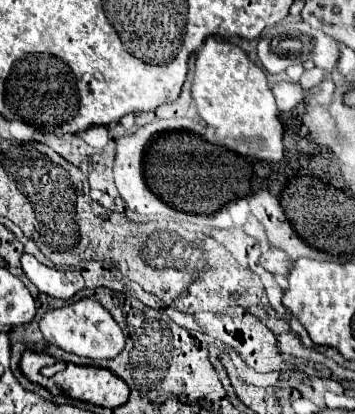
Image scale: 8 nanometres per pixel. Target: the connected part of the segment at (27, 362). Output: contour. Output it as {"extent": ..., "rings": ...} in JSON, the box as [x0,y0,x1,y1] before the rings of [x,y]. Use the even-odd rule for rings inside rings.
{"extent":[19,351,55,387],"rings":[[[25,351],[21,361],[19,361],[19,369],[23,371],[23,375],[31,381],[31,383],[37,383],[41,387],[45,387],[45,377],[39,373],[41,367],[45,365],[53,365],[55,359],[51,355],[45,355],[45,353],[35,353],[35,351]]]}

